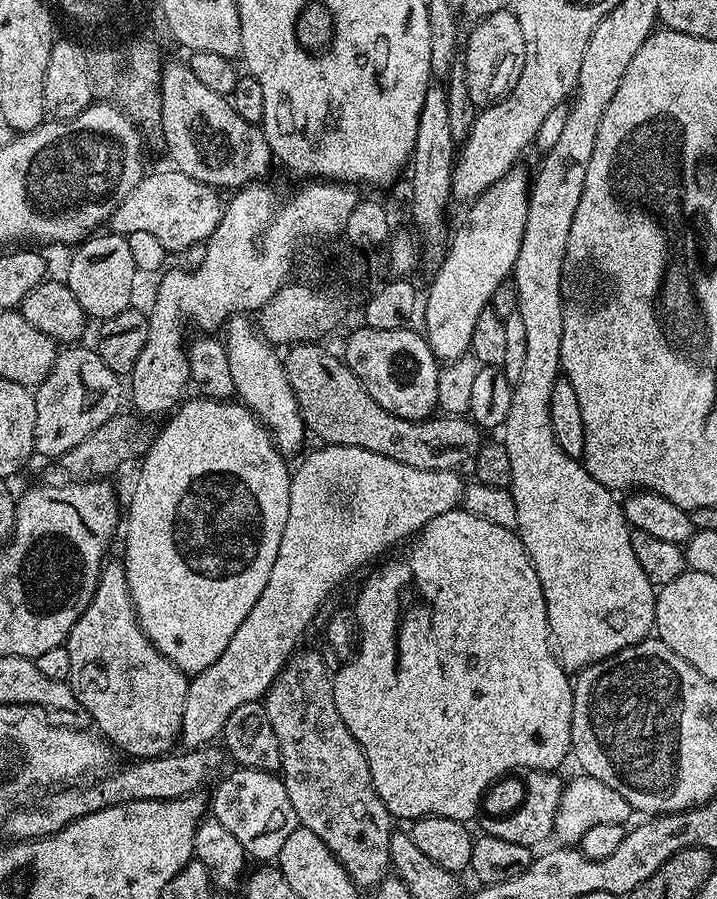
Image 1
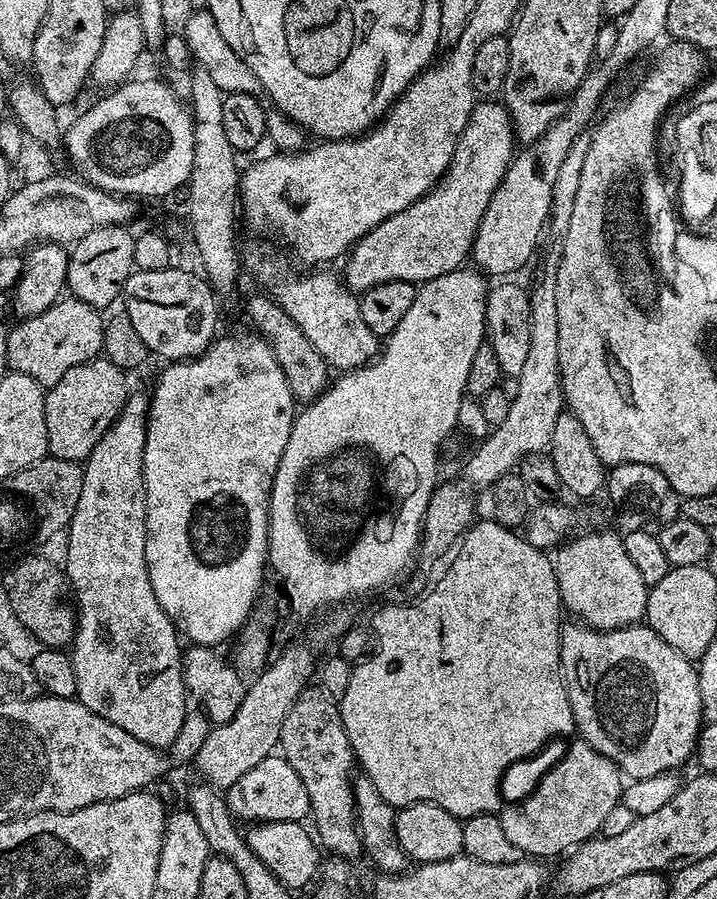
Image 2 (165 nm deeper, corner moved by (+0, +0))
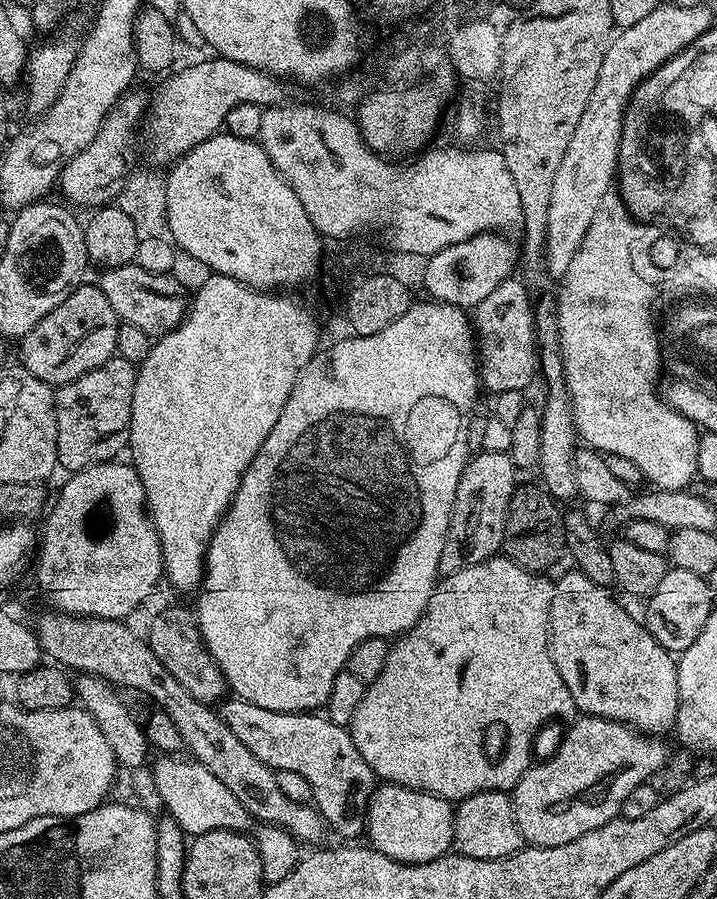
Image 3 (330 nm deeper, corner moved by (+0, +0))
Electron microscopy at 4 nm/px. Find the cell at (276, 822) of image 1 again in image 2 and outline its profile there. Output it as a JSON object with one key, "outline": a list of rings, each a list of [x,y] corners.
{"outline":[[[280,754],[270,755],[262,762],[258,762],[258,766],[246,771],[238,782],[227,788],[226,799],[229,810],[240,822],[252,820],[248,822],[269,824],[270,822],[303,821],[310,812],[310,798],[306,794],[306,786],[302,786],[302,778],[298,778],[298,774],[294,774],[294,766],[290,766],[290,762],[286,762],[283,755]]]}

